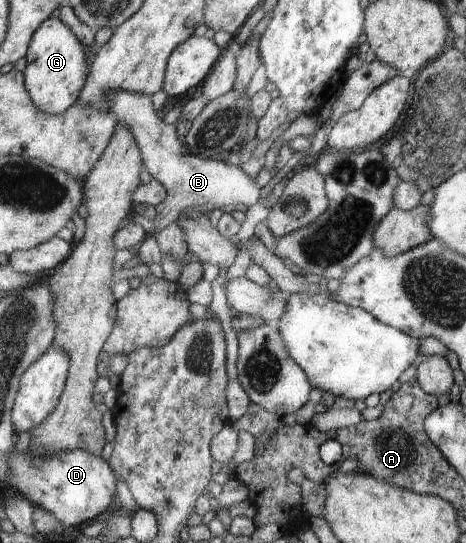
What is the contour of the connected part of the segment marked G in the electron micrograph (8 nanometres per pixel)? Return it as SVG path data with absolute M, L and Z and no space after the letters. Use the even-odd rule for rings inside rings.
M49 17L40 24L29 41L25 58L28 63L23 72L24 86L41 111L54 115L64 113L79 101L90 69L88 56L83 52L83 46L77 36L59 17Z

